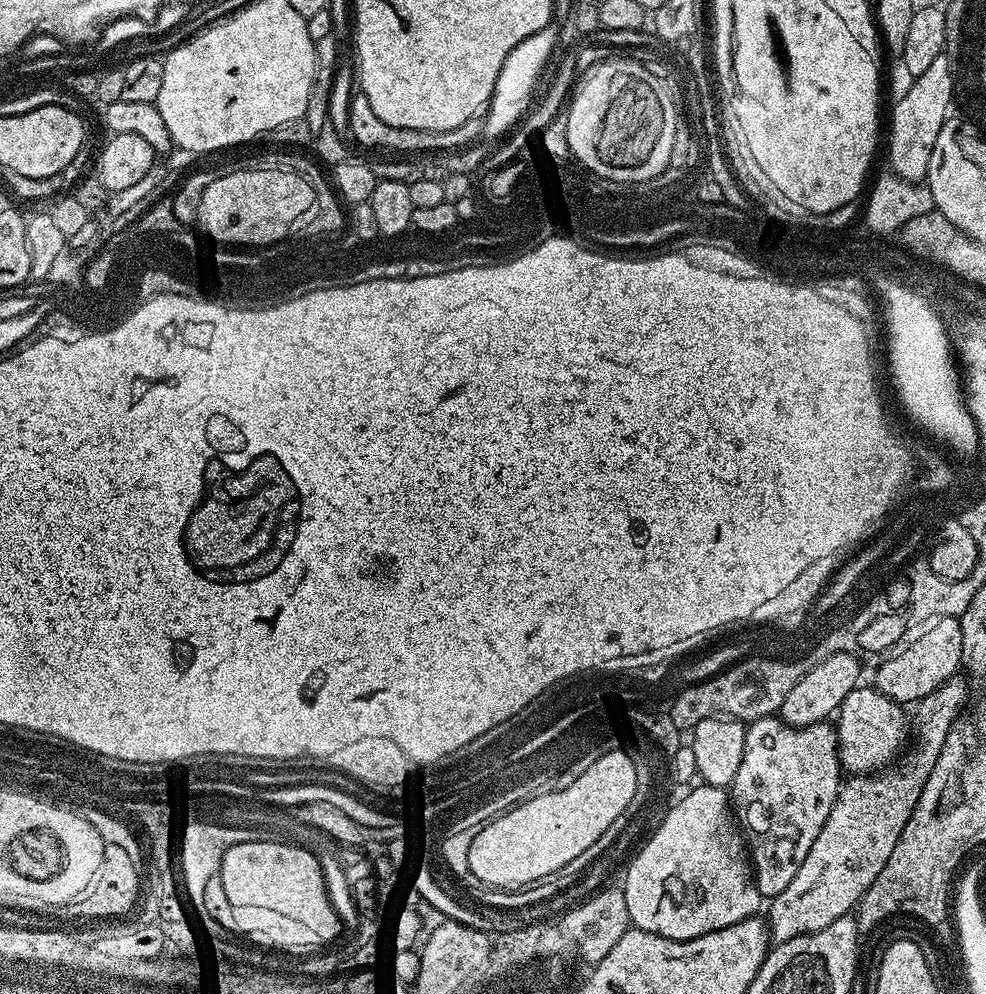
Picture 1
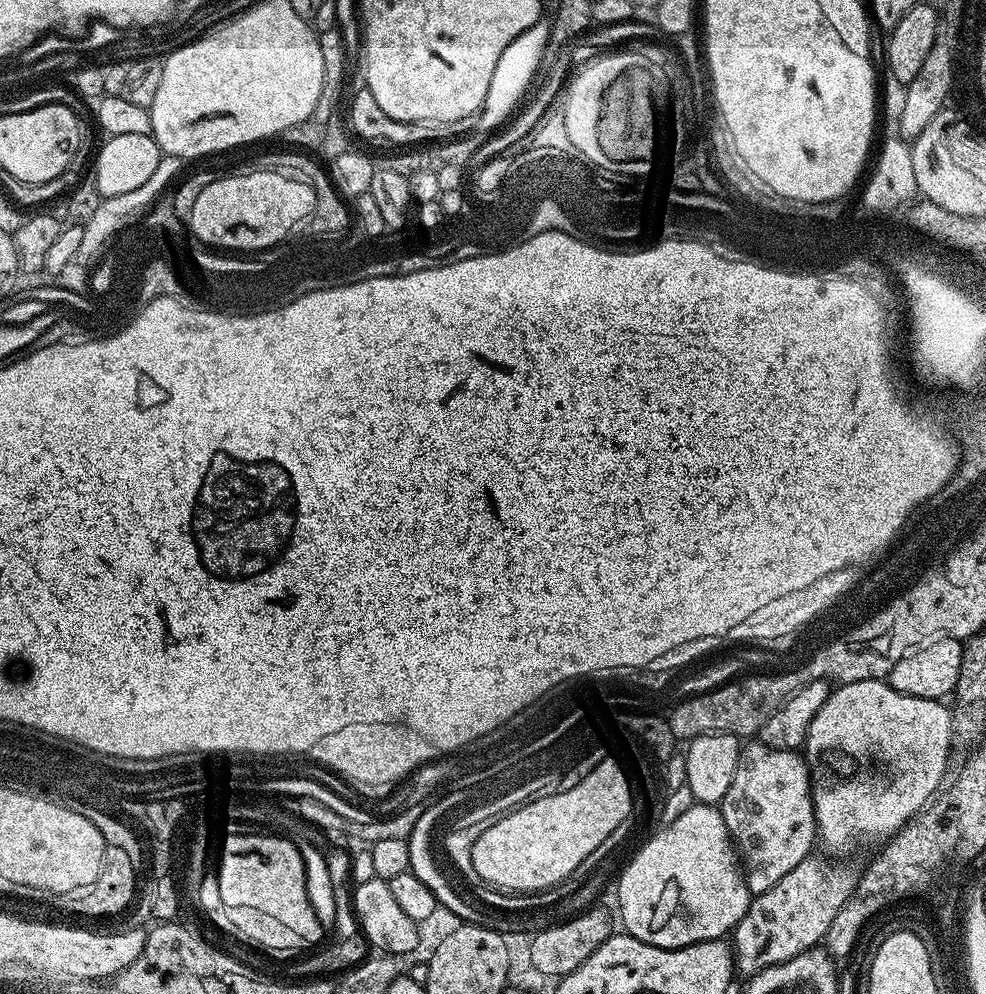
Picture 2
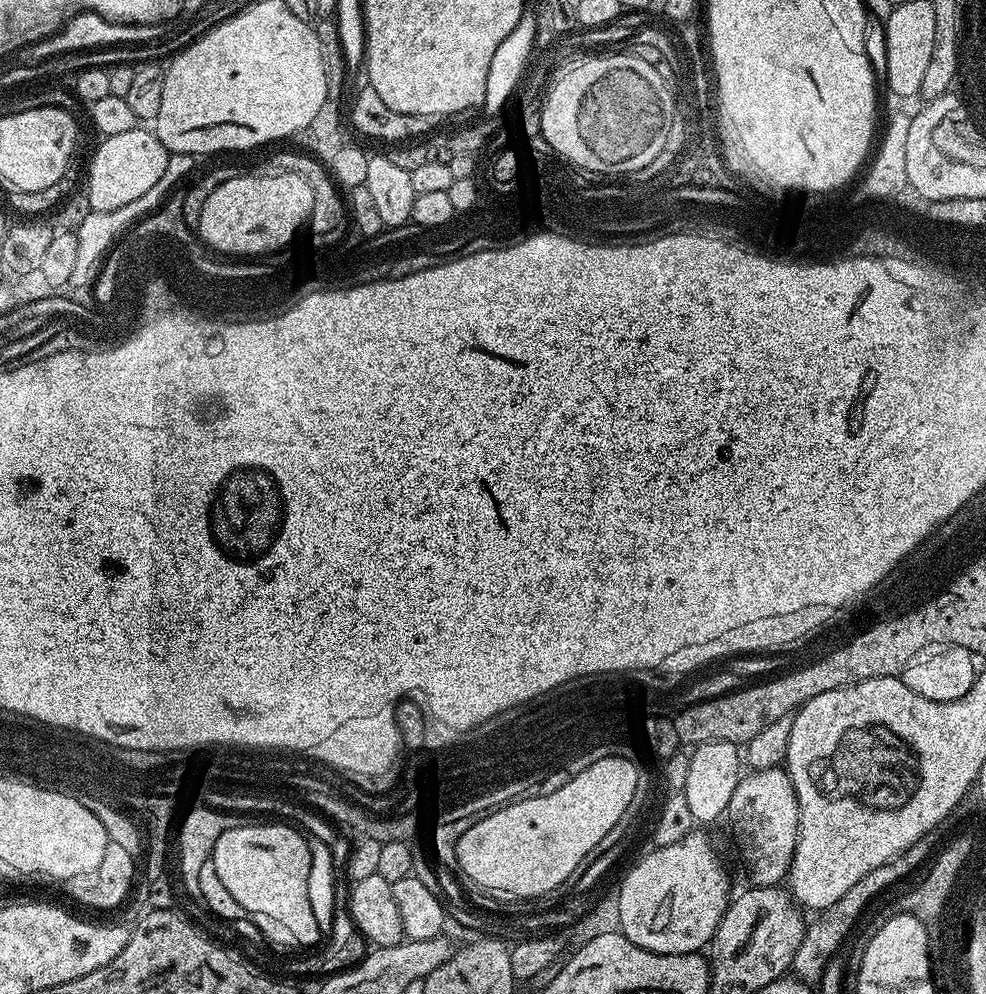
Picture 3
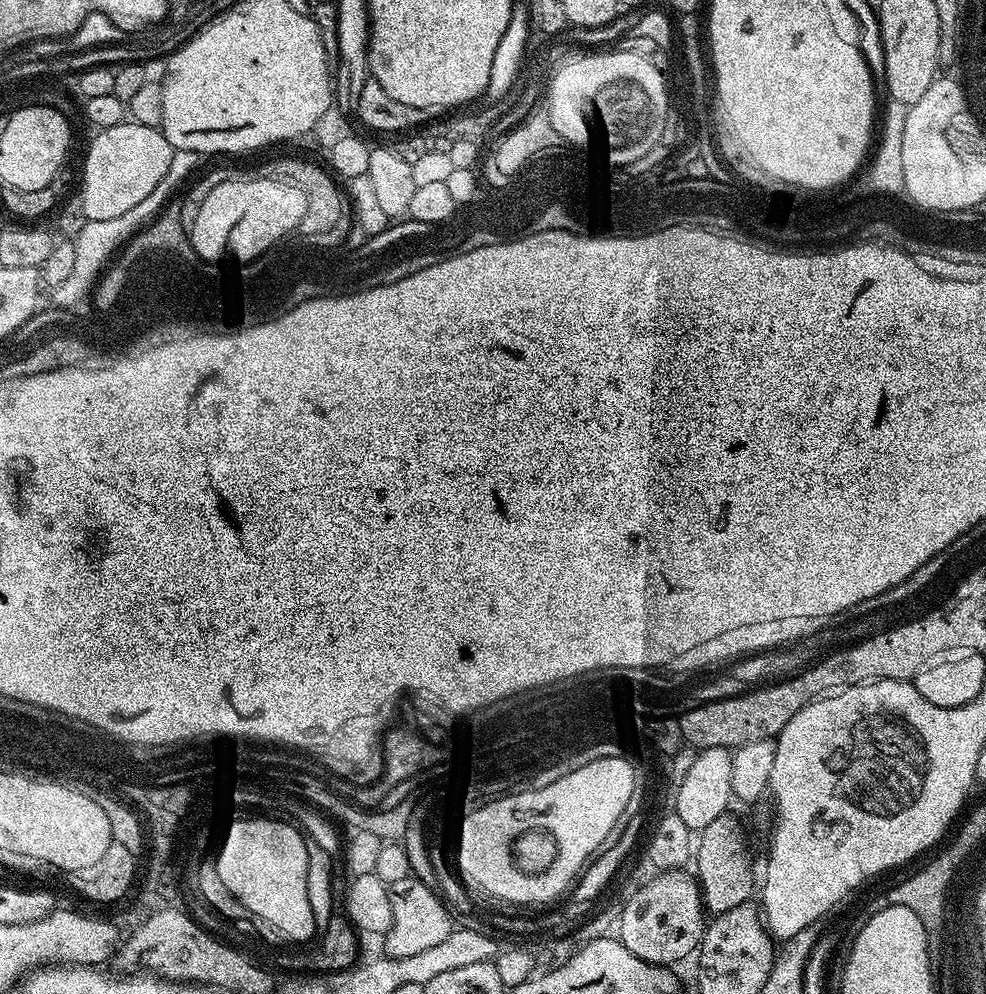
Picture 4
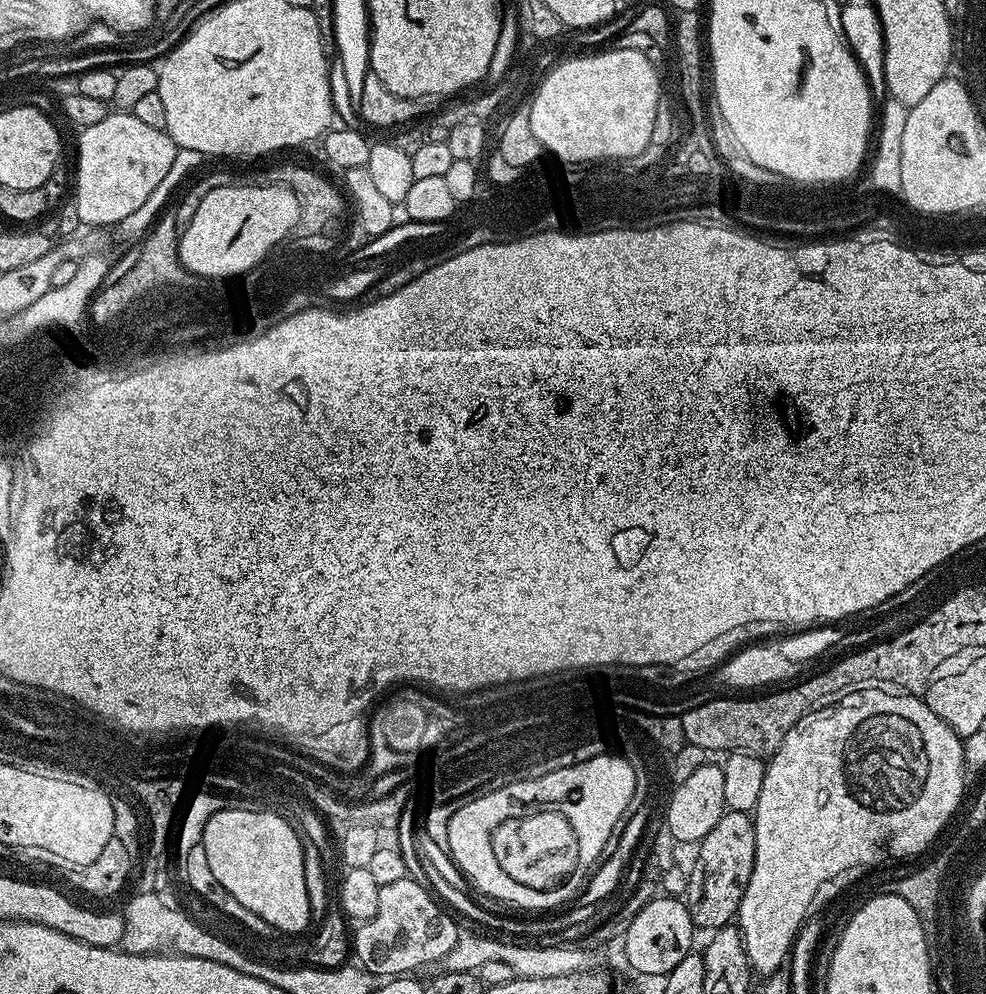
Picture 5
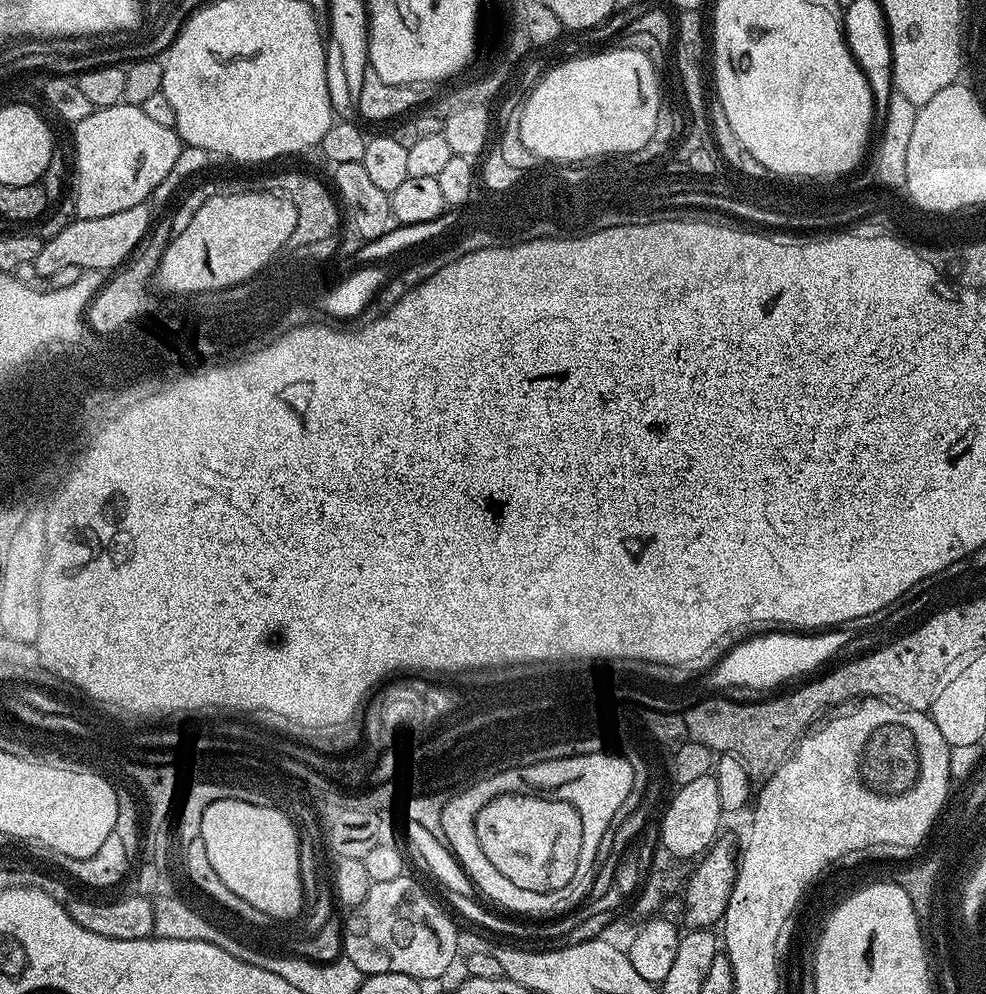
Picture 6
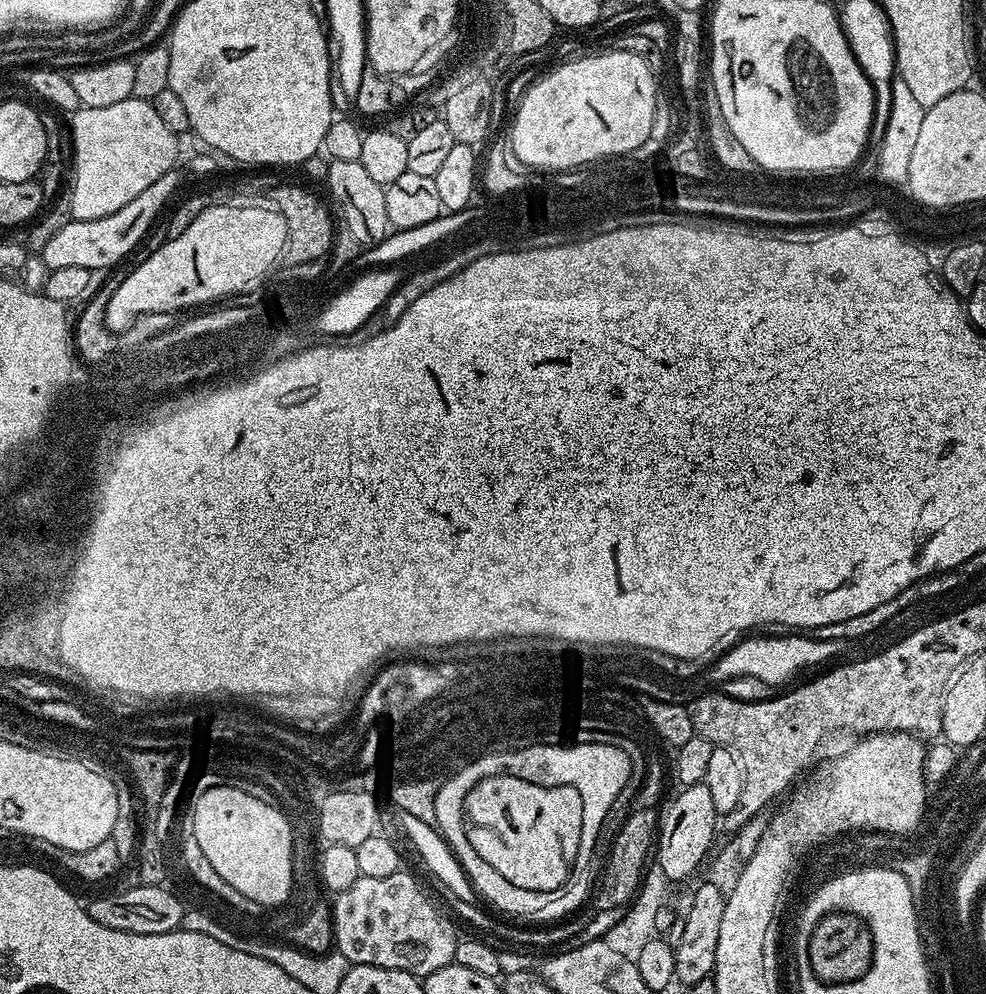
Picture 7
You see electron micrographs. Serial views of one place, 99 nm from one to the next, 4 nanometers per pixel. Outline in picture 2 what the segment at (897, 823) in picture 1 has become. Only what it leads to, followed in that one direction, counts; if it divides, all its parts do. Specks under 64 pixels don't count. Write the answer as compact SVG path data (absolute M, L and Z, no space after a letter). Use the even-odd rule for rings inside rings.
M813 854L798 862L786 878L774 882L774 886L760 896L749 899L746 914L742 914L730 933L732 962L739 975L741 972L744 978L751 978L764 968L813 951L823 941L830 922L834 922L834 914L842 910L860 881L860 872L852 869L848 862L819 860L818 856Z

